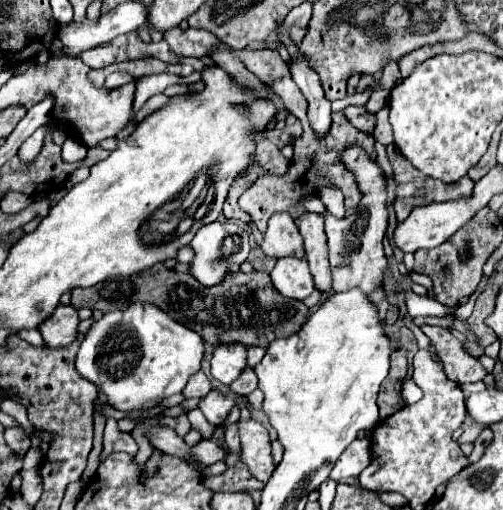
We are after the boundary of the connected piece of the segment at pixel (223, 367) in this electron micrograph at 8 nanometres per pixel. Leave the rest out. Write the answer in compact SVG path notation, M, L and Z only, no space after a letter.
M221 344L211 358L211 374L221 384L231 384L247 366L247 354L243 344Z

